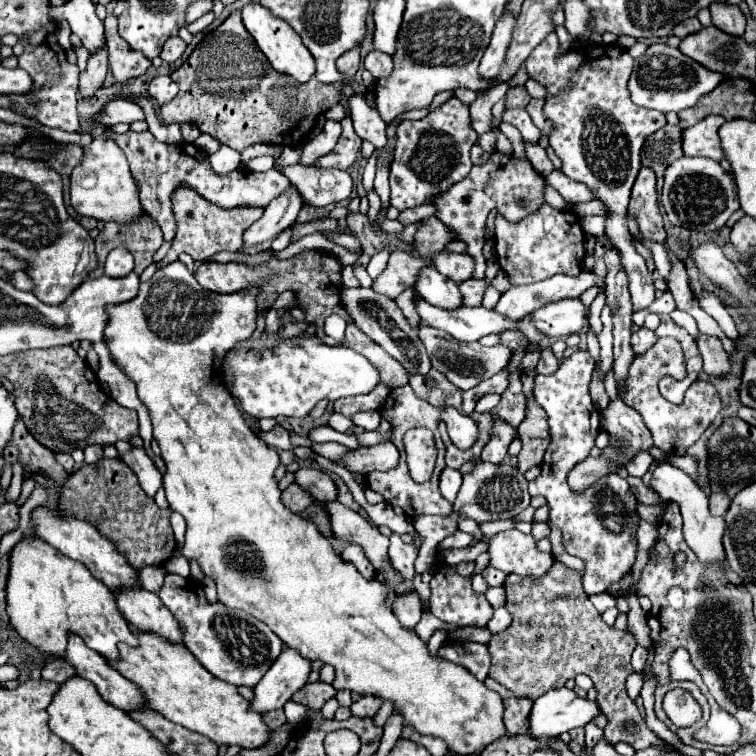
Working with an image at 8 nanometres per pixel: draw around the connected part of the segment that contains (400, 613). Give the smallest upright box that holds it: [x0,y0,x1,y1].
[392,590,422,630]

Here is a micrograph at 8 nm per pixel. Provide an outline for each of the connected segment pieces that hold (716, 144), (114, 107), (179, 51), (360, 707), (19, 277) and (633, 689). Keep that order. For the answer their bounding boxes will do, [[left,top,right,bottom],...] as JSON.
[[684,116,726,162],[104,100,144,128],[160,36,186,62],[352,696,384,718],[12,272,34,292],[626,672,643,700]]

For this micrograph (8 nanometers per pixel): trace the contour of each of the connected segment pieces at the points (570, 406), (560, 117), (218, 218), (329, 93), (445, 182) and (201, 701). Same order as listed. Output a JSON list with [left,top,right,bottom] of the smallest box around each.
[[530,350,638,594],[526,32,666,310],[158,186,264,268],[162,12,346,152],[390,96,478,212],[110,632,272,748]]

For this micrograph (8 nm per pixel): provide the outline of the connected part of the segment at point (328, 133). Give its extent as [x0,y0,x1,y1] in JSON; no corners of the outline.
[298,120,342,166]

